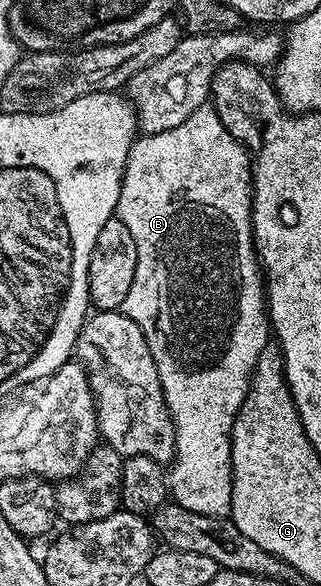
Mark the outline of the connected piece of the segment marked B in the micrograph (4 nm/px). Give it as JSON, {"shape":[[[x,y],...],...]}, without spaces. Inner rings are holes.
{"shape":[[[208,104],[197,108],[197,112],[193,112],[193,116],[189,116],[189,120],[185,120],[176,126],[170,126],[165,132],[136,137],[135,141],[131,144],[131,151],[127,157],[127,166],[123,170],[123,183],[121,184],[119,203],[115,209],[115,214],[119,221],[122,222],[123,227],[133,236],[135,247],[137,248],[137,268],[135,269],[133,284],[131,285],[131,294],[134,295],[134,298],[136,297],[135,310],[132,309],[129,315],[132,320],[142,325],[144,336],[147,337],[148,348],[151,350],[157,372],[160,374],[161,384],[163,385],[163,399],[167,401],[171,418],[175,424],[175,456],[169,466],[169,482],[227,482],[227,468],[231,465],[231,429],[235,423],[235,417],[238,416],[239,410],[243,406],[243,401],[247,398],[247,392],[251,388],[251,380],[255,372],[255,366],[259,363],[259,357],[263,355],[263,351],[268,349],[269,346],[269,342],[267,342],[267,334],[269,338],[269,307],[265,297],[265,286],[261,281],[261,263],[253,253],[253,231],[251,228],[251,212],[253,209],[251,184],[253,179],[251,176],[251,160],[252,155],[249,153],[247,147],[242,146],[241,143],[231,135],[229,127],[223,122],[223,117],[216,112],[214,105]],[[150,294],[155,294],[155,302],[150,298]]]}

